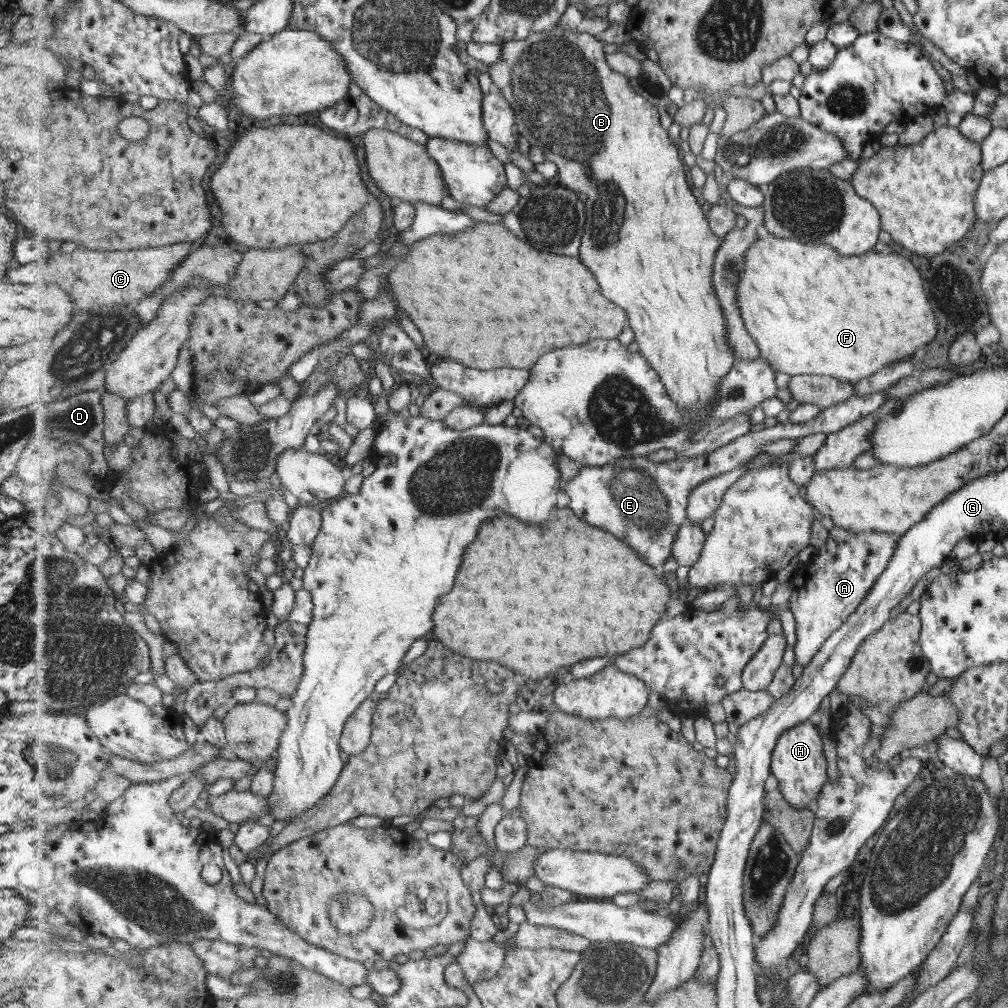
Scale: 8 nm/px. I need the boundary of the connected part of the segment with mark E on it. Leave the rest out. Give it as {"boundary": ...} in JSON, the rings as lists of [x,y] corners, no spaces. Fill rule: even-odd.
{"boundary":[[[879,391],[869,396],[854,394],[845,402],[835,404],[822,410],[815,420],[804,424],[778,423],[761,431],[749,432],[745,436],[718,448],[709,455],[699,458],[677,457],[659,464],[649,460],[646,456],[623,456],[615,463],[603,468],[599,466],[580,466],[579,476],[572,482],[563,484],[563,490],[569,496],[569,504],[573,510],[595,524],[597,528],[607,528],[621,540],[627,540],[635,550],[639,550],[645,560],[653,566],[663,564],[669,556],[674,556],[675,539],[678,538],[679,529],[687,522],[687,510],[690,503],[691,492],[705,480],[735,470],[757,455],[763,453],[764,444],[789,438],[798,440],[810,434],[825,432],[831,434],[862,420],[865,416],[873,414],[885,400],[885,392]],[[625,532],[631,532],[625,536]]]}

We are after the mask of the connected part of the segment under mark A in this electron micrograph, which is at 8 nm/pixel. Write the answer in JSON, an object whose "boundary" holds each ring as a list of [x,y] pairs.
{"boundary":[[[835,525],[823,548],[816,550],[815,559],[803,564],[790,580],[790,610],[796,620],[795,665],[807,667],[835,632],[838,632],[886,570],[897,546],[892,533],[867,531],[854,533]]]}

